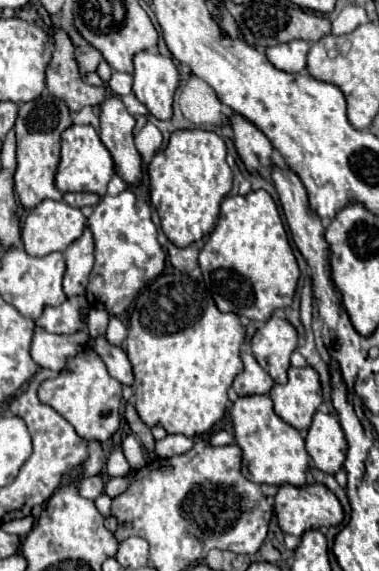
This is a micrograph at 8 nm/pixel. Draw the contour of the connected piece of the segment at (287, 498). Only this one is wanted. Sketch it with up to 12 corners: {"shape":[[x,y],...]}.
{"shape":[[321,483],[279,487],[283,533],[327,529],[343,521],[339,499]]}

